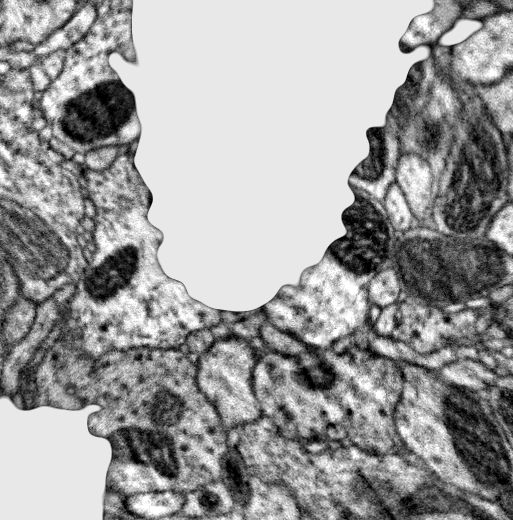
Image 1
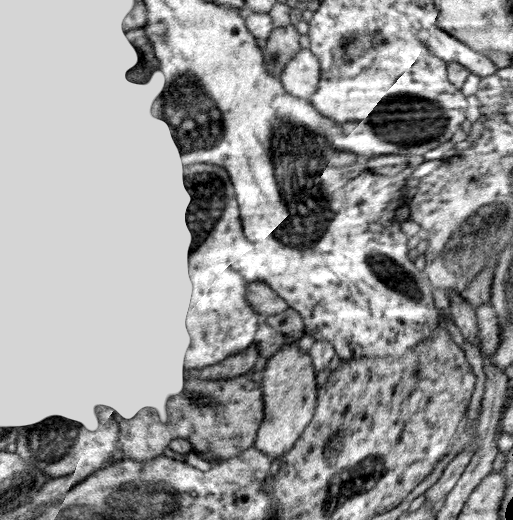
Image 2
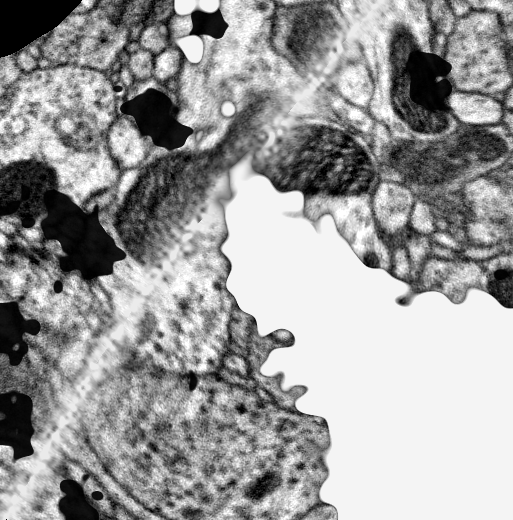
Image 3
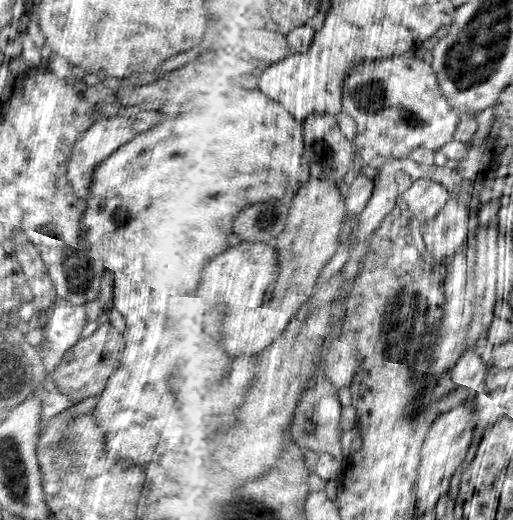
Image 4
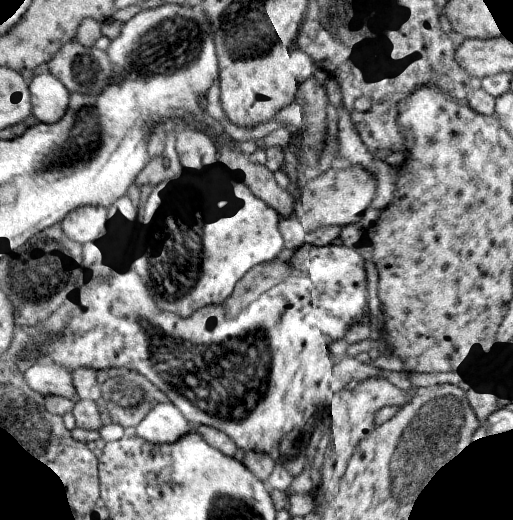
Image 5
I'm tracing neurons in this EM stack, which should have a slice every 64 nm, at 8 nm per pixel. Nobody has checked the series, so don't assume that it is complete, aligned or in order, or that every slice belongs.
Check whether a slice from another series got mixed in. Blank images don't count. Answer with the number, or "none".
4

